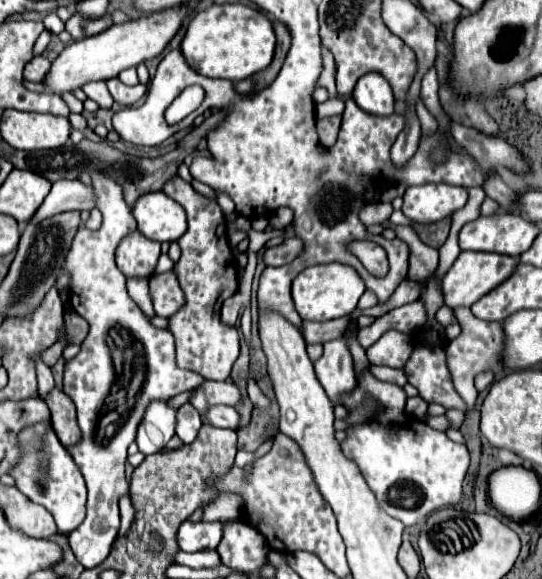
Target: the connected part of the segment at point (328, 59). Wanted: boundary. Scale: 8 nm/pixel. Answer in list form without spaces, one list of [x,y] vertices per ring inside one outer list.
[[[323,49],[323,71],[317,81],[317,87],[325,87],[329,93],[329,99],[338,96],[335,83],[335,61],[327,49]]]

